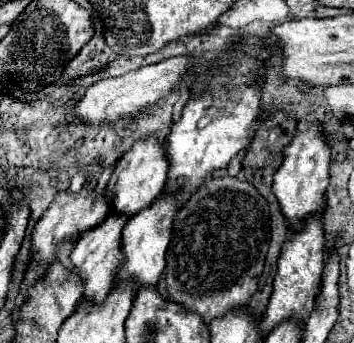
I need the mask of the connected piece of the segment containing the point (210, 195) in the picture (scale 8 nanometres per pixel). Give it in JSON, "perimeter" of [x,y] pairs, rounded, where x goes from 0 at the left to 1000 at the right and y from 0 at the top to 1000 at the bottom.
{"perimeter":[[[638,513],[638,519],[593,519],[582,525],[537,577],[537,589],[525,589],[520,606],[503,612],[497,636],[492,636],[492,653],[486,653],[486,694],[480,694],[480,717],[475,717],[475,735],[469,735],[469,787],[446,822],[446,851],[463,875],[475,880],[497,880],[497,886],[514,886],[525,904],[542,904],[554,910],[582,945],[593,945],[599,933],[610,927],[627,927],[638,910],[655,910],[678,892],[689,892],[723,851],[729,840],[729,805],[740,799],[740,781],[746,781],[746,752],[751,752],[751,735],[757,735],[757,706],[763,706],[763,618],[757,618],[757,589],[746,583],[746,571],[729,566],[729,554],[695,531],[695,525],[672,525],[672,519],[655,519],[655,513]]]}

